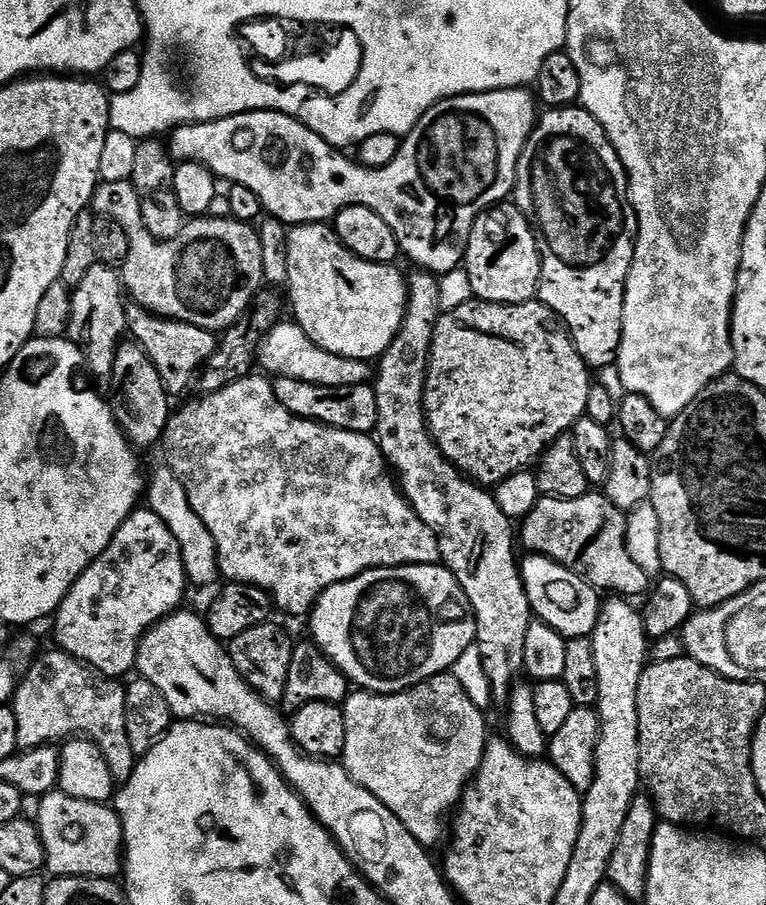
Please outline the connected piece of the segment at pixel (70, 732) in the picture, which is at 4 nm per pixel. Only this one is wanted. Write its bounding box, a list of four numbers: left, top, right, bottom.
[10,651,174,786]

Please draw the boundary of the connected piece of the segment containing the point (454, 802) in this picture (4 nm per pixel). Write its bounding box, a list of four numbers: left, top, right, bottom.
[342,674,490,846]

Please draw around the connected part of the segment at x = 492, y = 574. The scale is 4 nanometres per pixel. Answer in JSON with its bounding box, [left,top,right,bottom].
[374,270,534,705]

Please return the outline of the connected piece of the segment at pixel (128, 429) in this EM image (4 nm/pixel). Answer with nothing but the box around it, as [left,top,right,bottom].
[111,340,172,449]

